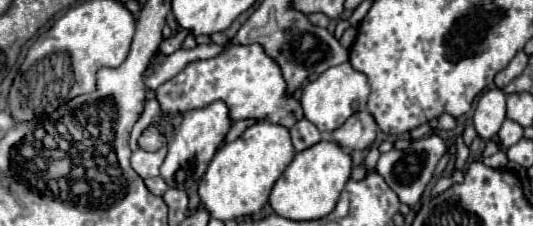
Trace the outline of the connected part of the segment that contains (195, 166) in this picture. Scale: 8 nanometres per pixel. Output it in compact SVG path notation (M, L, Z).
M215 101L203 109L193 109L183 115L181 125L175 129L173 139L169 141L169 153L165 157L165 163L161 165L161 177L165 183L173 189L183 189L187 191L195 181L199 181L205 171L209 161L213 159L215 151L223 143L227 131L231 127L231 119L227 115L227 107L221 101Z

